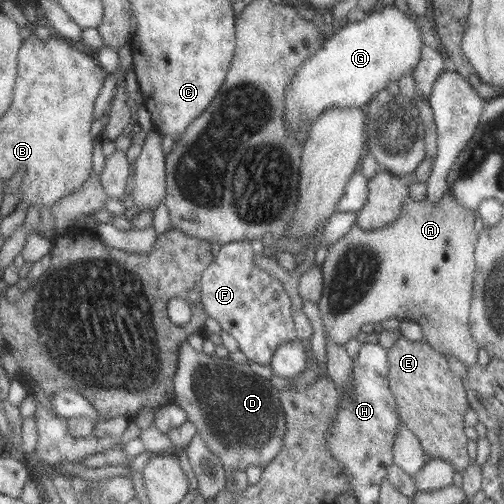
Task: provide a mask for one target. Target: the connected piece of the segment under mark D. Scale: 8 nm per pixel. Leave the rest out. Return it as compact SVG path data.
M183 342L173 378L172 402L184 410L187 420L196 426L199 438L220 460L225 476L250 466L264 468L282 451L287 420L279 390L268 379L256 375L247 363L196 352Z

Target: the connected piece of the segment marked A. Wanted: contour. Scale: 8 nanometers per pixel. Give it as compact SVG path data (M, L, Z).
M446 193L438 202L430 202L427 197L419 201L412 199L407 200L407 202L403 204L401 215L394 222L389 222L386 226L378 230L364 231L356 226L345 230L334 240L333 244L328 247L328 250L326 250L328 255L320 266L323 274L323 289L318 306L325 338L329 338L334 344L344 345L360 334L360 328L362 328L364 324L373 322L379 325L379 323L388 318L397 318L400 322L405 320L419 324L423 330L422 340L428 343L436 352L446 357L448 355L453 356L457 361L463 362L467 367L476 364L479 345L471 335L469 320L473 278L475 275L475 258L473 254L477 244L477 233L474 230L475 218L474 211L464 208L454 196Z

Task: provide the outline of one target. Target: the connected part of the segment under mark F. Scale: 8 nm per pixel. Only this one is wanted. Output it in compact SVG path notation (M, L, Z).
M251 242L224 244L204 269L200 296L207 316L214 318L224 332L238 342L238 348L250 362L269 365L274 351L296 341L293 308L287 290L254 262Z

